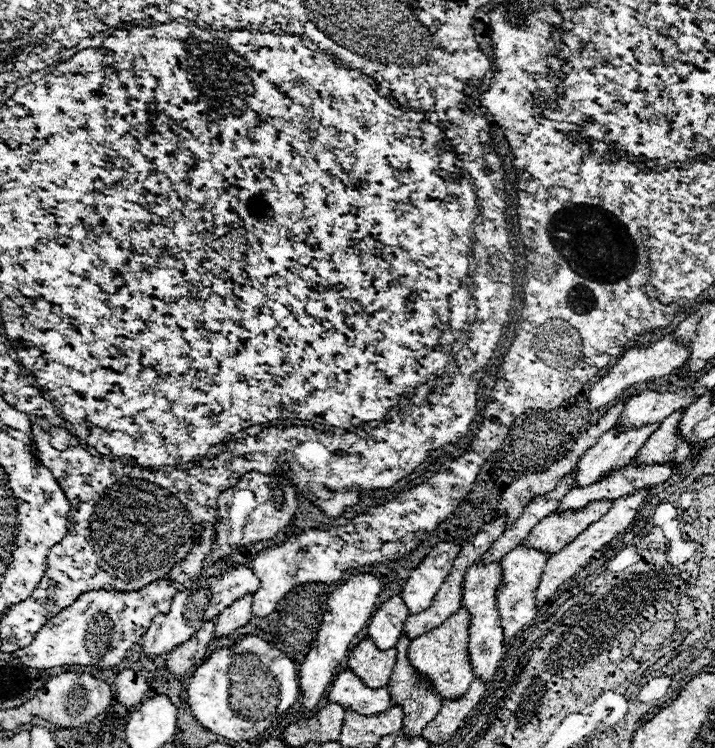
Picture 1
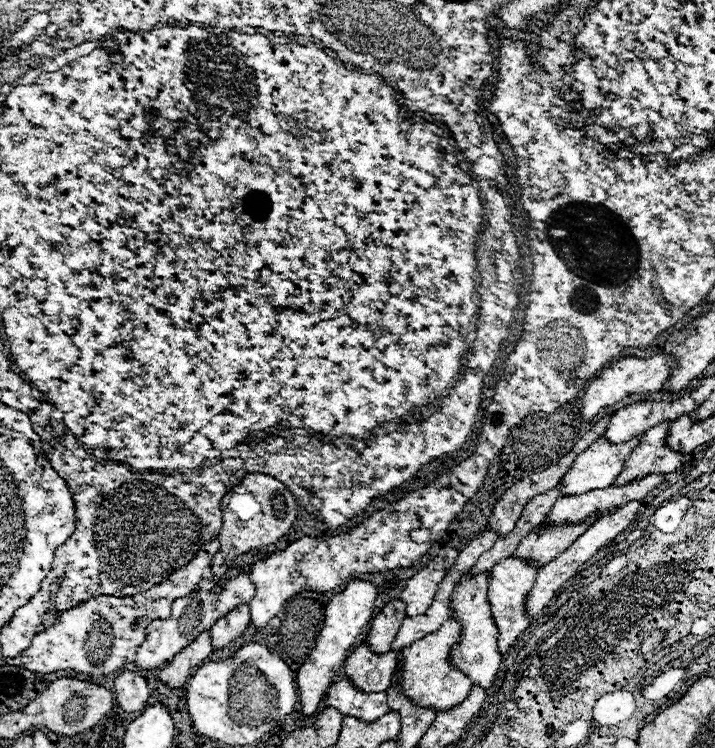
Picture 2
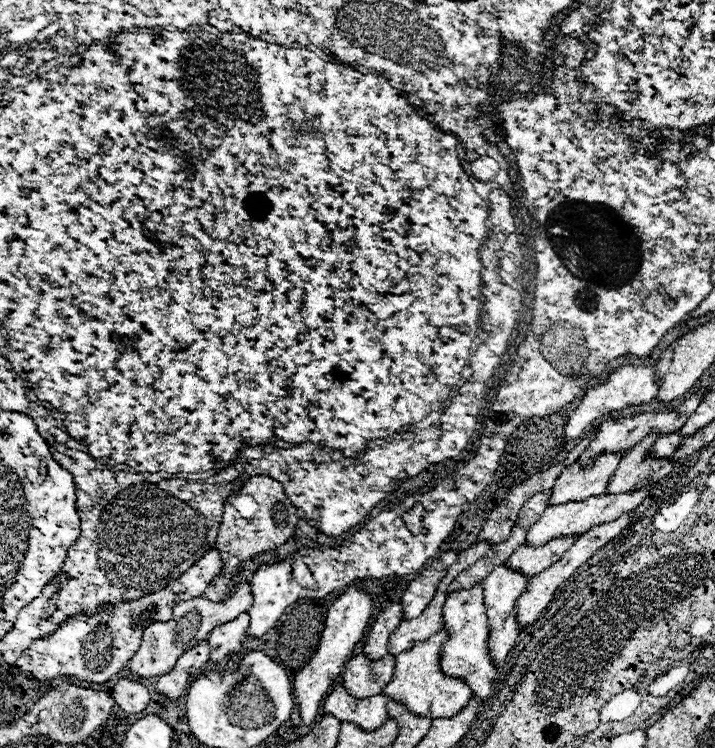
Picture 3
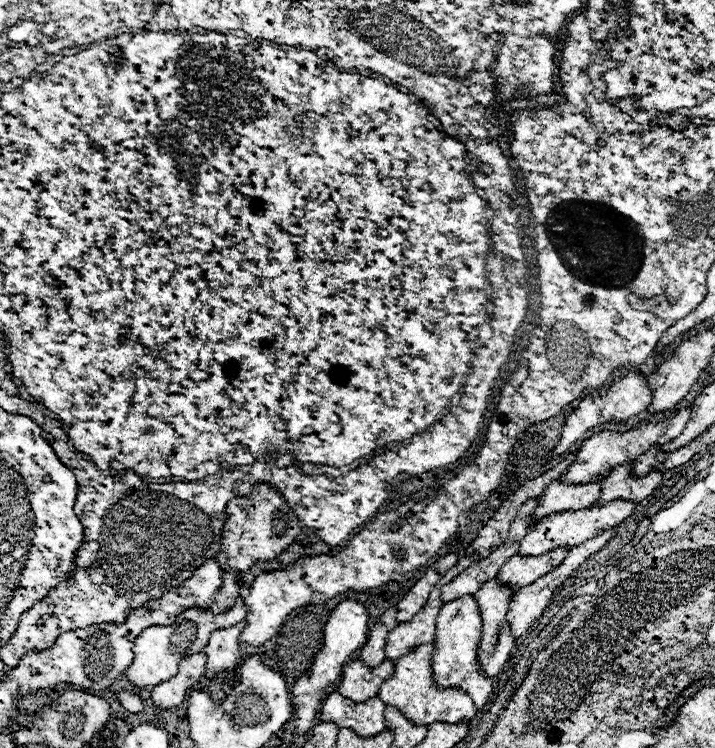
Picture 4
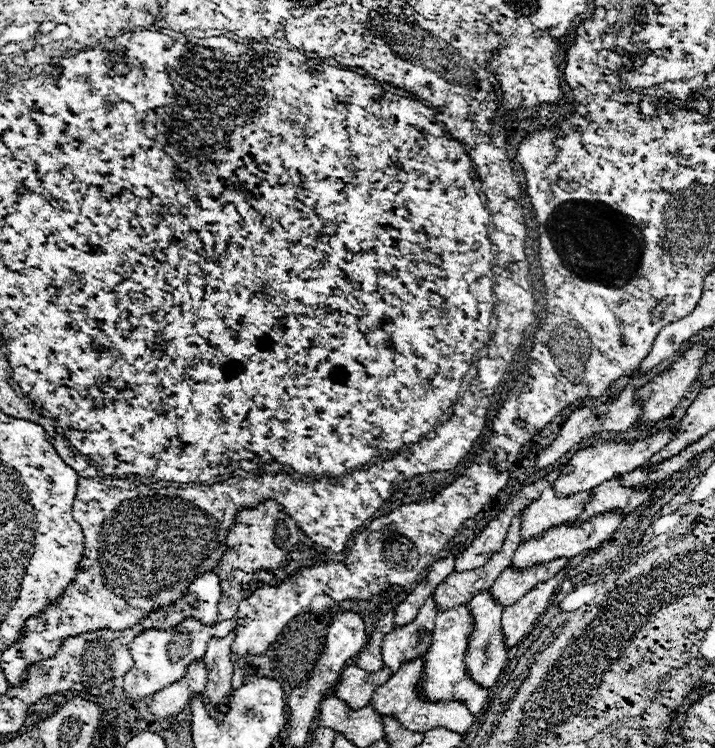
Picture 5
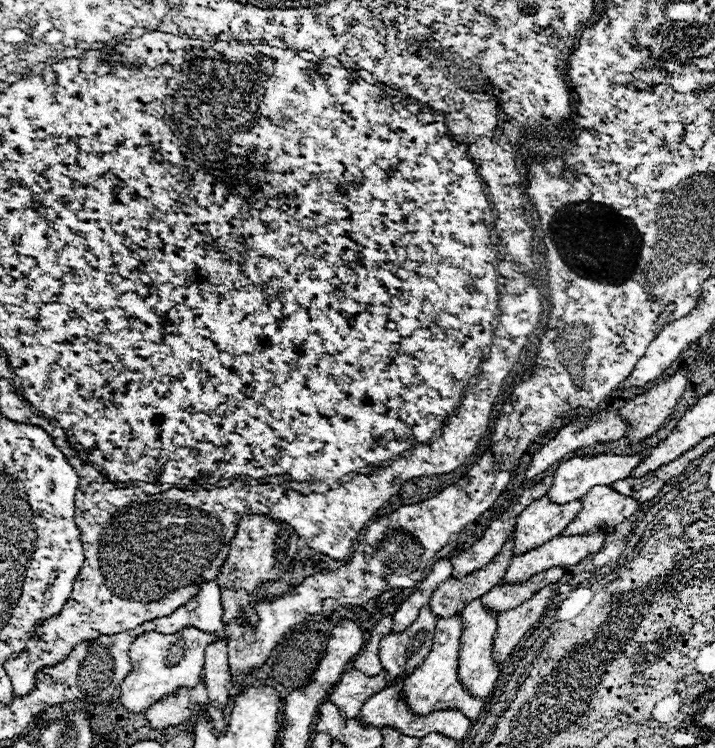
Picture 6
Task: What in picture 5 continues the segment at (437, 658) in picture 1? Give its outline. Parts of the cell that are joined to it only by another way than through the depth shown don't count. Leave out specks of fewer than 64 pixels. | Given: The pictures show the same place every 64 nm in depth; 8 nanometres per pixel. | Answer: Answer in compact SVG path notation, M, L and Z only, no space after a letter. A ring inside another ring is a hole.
M424 654L418 656L418 660L410 660L406 664L402 664L402 668L390 676L390 680L386 680L386 684L382 684L382 688L378 688L372 696L372 704L376 706L376 710L386 716L386 714L394 714L408 730L414 732L428 732L434 726L442 726L454 732L466 732L476 716L466 708L466 704L456 702L456 700L448 700L448 702L430 702L426 700L420 692L418 692L418 684L424 680Z

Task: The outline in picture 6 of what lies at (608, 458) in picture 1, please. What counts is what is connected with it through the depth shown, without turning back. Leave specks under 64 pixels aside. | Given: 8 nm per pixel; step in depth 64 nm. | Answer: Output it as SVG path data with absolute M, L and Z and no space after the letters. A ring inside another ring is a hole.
M544 494L534 504L526 506L522 516L516 520L516 542L514 542L514 554L522 554L526 550L532 550L552 536L560 534L570 520L580 512L582 498L572 500L570 504L554 504L548 494Z

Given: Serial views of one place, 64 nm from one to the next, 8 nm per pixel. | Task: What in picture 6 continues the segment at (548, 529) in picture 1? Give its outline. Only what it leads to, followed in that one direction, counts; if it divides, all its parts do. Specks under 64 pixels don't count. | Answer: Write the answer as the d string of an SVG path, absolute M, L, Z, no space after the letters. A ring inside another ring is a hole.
M548 568L546 572L538 576L530 576L528 582L522 584L506 584L498 582L486 596L482 596L482 604L488 606L492 612L510 610L528 600L536 590L540 590L546 584L554 584L564 576L564 568Z

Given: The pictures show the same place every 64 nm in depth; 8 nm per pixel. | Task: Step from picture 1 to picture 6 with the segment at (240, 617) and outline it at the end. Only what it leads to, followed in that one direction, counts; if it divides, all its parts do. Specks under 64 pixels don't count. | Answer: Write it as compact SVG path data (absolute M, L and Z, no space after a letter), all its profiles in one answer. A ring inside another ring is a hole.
M228 638L218 640L206 648L206 662L204 662L204 682L208 690L208 716L218 732L226 728L226 720L222 708L226 706L232 684L230 684L230 668L228 668Z

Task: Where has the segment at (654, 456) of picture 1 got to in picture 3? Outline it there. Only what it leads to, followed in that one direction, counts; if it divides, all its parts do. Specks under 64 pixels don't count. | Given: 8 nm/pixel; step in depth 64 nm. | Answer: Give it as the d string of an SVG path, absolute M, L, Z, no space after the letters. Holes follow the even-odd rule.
M650 432L622 458L606 492L616 492L616 494L630 492L632 488L646 486L648 482L658 482L666 474L672 472L672 468L674 468L672 460L652 458L648 454L656 440L658 440L658 432Z

